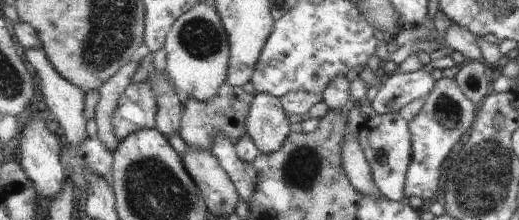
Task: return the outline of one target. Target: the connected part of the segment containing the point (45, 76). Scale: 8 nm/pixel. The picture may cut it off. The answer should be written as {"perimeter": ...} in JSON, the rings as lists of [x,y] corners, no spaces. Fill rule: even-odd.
{"perimeter":[[[24,47],[24,57],[28,61],[28,65],[32,66],[32,71],[36,73],[36,77],[40,81],[45,105],[50,111],[51,116],[60,123],[61,136],[63,139],[68,139],[68,145],[78,147],[84,139],[88,139],[86,135],[86,121],[88,119],[84,117],[84,107],[86,107],[86,101],[84,101],[85,91],[82,91],[77,85],[72,85],[70,81],[66,81],[64,76],[60,75],[57,69],[54,69],[42,48],[34,49],[32,47],[32,49],[26,49]]]}

